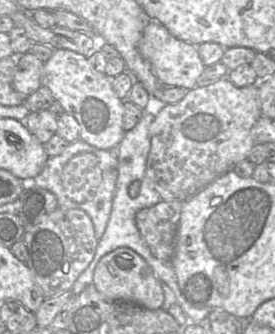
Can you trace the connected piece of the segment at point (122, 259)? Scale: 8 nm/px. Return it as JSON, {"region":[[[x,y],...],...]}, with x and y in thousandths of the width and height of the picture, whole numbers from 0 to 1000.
{"region":[[[433,740],[378,763],[345,802],[335,847],[396,898],[476,904],[545,928],[589,922],[596,904],[585,838],[527,775],[476,743]]]}

